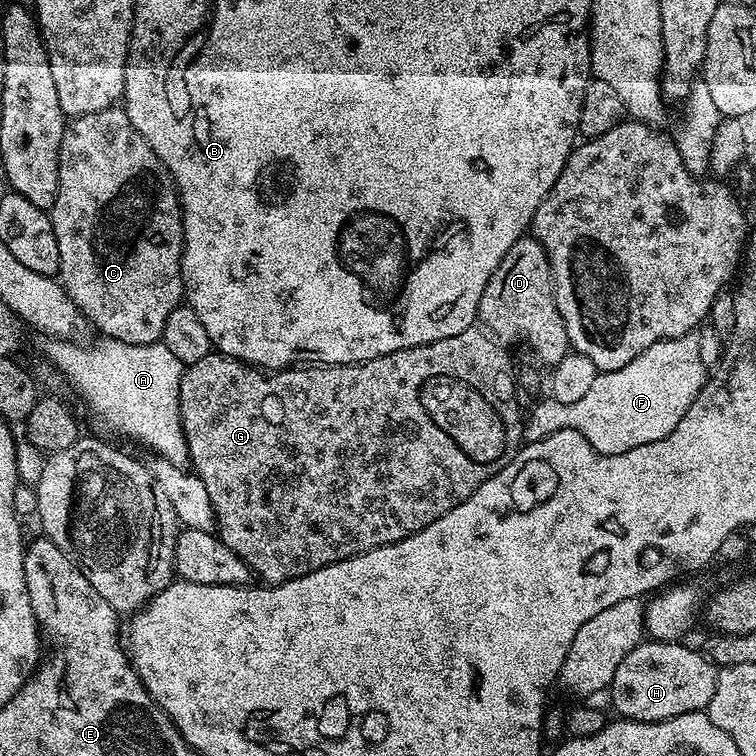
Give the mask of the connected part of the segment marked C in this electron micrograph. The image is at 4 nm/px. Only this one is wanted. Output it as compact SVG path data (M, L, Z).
M113 106L106 110L94 110L94 114L73 116L67 121L62 134L62 146L58 154L58 194L54 198L54 206L50 209L54 238L58 238L58 258L60 270L58 279L63 284L66 294L78 306L85 321L100 331L101 337L118 342L131 344L155 344L163 337L166 318L170 318L170 310L181 307L184 300L184 283L180 273L180 263L184 253L184 214L180 210L180 193L176 190L176 183L166 166L150 150L150 142L134 130L134 122L124 113L123 107Z

